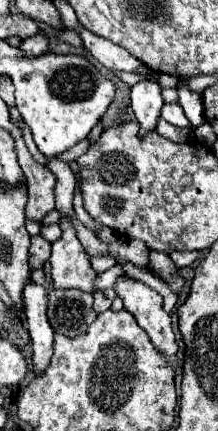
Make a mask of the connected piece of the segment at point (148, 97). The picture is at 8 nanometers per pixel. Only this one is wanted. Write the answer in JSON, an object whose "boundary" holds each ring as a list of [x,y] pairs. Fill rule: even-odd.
{"boundary":[[[141,81],[131,87],[131,107],[139,123],[139,137],[145,137],[155,129],[163,107],[161,87],[153,81]]]}

